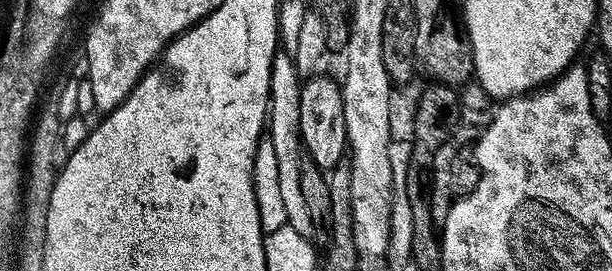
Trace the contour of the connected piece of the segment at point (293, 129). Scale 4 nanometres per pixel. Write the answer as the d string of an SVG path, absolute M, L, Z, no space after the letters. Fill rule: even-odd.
M279 51L274 55L274 62L270 68L270 104L268 106L268 139L272 143L273 150L276 151L276 163L280 167L280 192L284 203L284 215L286 224L292 226L300 235L313 238L314 224L312 215L308 212L308 207L304 200L304 195L300 192L300 167L298 164L304 159L303 146L299 140L300 131L300 93L303 82L294 65L294 58L289 52Z

